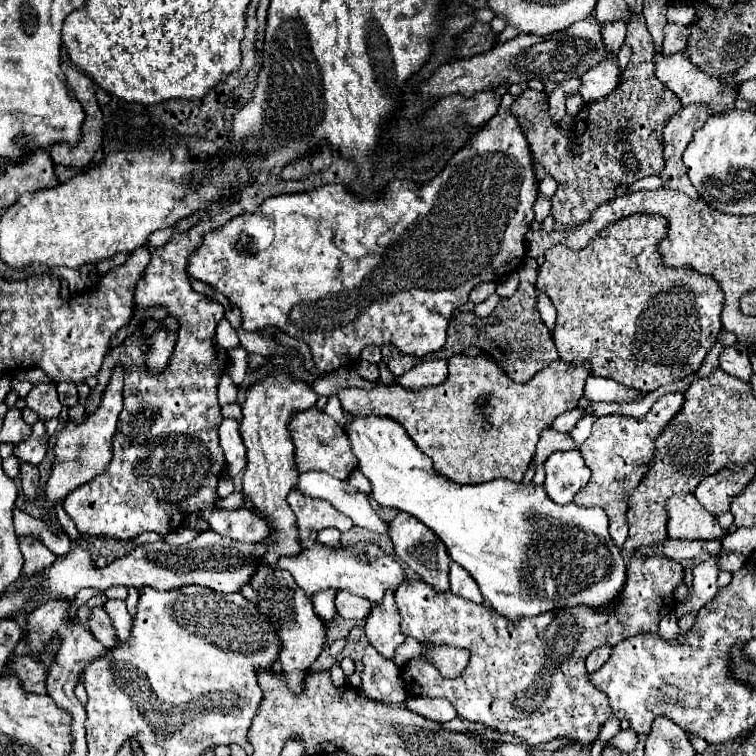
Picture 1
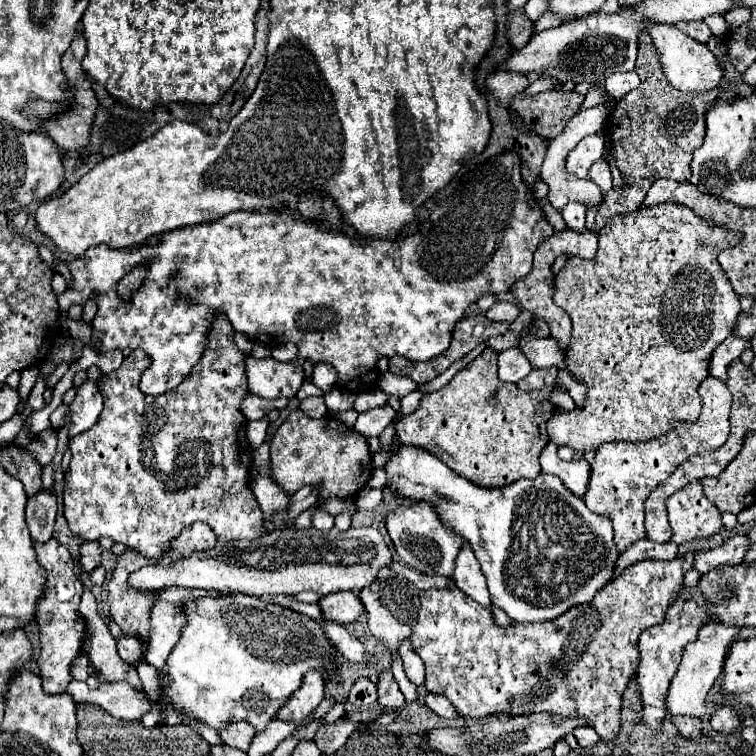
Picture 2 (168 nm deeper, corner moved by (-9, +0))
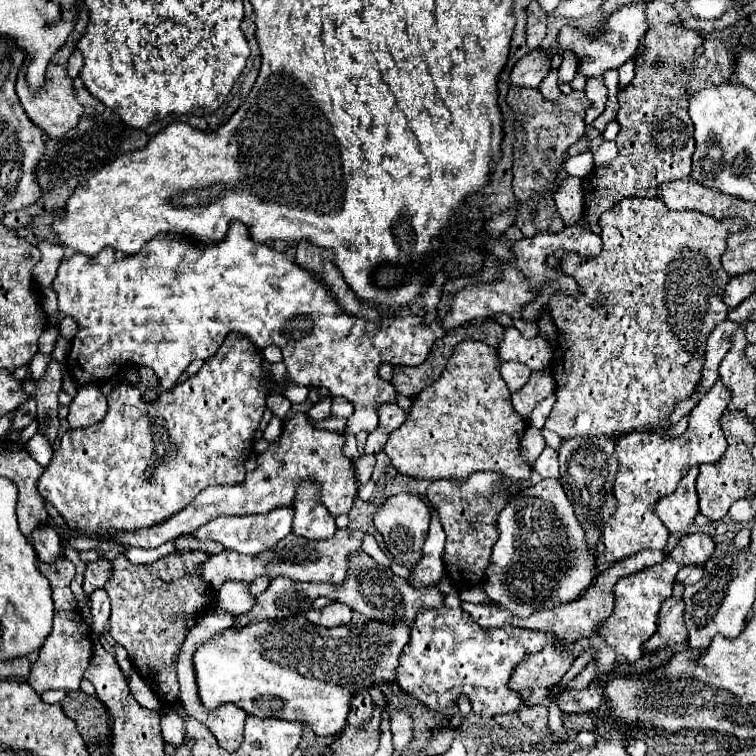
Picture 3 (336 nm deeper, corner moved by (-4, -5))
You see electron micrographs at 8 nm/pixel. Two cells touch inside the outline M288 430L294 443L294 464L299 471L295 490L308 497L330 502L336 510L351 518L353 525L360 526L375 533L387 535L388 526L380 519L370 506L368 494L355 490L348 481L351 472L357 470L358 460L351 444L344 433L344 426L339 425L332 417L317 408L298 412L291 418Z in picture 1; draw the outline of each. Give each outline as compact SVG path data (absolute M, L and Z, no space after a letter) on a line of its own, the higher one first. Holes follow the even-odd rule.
M317 408L298 412L291 418L288 430L294 443L294 464L299 474L310 471L321 471L331 474L338 481L348 481L351 472L357 470L358 460L351 444L344 433L344 426L339 425L332 417Z
M310 471L299 474L295 490L308 497L330 502L336 510L351 518L353 525L387 535L388 526L370 506L368 494L355 490L347 481L338 481L331 474Z

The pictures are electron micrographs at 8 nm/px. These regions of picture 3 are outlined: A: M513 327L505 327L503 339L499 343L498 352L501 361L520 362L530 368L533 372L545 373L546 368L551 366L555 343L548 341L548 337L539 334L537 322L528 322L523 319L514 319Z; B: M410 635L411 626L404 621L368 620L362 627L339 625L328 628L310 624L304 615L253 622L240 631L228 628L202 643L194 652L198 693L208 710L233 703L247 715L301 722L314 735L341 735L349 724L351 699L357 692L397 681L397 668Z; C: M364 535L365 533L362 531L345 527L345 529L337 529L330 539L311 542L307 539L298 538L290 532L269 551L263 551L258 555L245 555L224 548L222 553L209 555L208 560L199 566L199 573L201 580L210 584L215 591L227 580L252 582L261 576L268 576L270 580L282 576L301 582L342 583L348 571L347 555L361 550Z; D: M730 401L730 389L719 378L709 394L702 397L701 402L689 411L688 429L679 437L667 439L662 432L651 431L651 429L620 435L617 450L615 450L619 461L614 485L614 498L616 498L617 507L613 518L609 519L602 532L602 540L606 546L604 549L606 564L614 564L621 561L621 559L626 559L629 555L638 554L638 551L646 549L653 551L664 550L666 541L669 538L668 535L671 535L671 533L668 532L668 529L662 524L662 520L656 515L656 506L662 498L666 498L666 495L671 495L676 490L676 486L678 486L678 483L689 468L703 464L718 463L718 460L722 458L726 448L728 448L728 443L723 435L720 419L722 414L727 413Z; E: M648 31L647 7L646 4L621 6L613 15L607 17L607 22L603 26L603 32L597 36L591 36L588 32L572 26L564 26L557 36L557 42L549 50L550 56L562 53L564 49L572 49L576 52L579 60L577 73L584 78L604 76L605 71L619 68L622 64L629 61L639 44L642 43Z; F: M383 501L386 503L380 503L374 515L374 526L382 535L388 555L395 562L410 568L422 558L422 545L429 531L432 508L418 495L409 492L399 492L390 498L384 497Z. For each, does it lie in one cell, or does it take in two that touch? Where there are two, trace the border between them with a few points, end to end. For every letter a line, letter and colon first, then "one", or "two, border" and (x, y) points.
A: two, border (513, 327), (527, 338), (532, 338), (538, 334)
B: one
C: one
D: one
E: one
F: one

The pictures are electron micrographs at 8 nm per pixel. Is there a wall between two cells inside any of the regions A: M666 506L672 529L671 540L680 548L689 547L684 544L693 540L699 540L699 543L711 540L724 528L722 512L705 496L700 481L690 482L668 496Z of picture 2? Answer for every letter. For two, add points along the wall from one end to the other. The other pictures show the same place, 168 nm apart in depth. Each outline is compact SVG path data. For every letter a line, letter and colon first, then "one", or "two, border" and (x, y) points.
A: one

